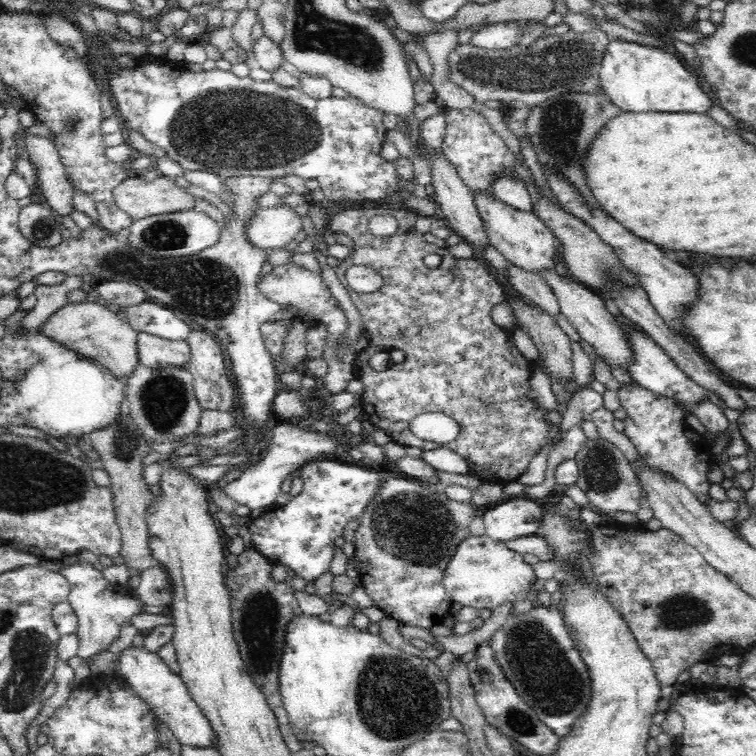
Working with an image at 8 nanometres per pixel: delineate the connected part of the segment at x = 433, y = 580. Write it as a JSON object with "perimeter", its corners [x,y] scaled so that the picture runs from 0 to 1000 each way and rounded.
{"perimeter":[[[512,624],[492,661],[483,667],[475,683],[475,696],[471,696],[467,738],[476,751],[474,774],[483,778],[496,802],[528,824],[563,833],[577,825],[589,825],[597,812],[597,795],[586,774],[586,762],[604,722],[623,709],[620,696],[631,679],[624,665],[595,661],[590,652],[561,646],[558,640],[537,632],[519,632]]]}

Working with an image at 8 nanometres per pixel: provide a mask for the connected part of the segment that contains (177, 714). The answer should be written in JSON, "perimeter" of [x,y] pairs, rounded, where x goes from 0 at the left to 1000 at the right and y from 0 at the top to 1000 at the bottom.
{"perimeter":[[[171,854],[156,866],[159,893],[177,915],[194,929],[205,947],[225,963],[229,976],[249,988],[280,988],[286,981],[276,952],[251,921],[237,893],[230,892],[209,865],[196,862],[190,854]]]}

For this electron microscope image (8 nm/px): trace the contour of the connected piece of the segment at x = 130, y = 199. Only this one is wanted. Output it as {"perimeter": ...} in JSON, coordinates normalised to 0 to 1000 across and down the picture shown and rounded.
{"perimeter":[[[172,233],[149,253],[152,270],[175,287],[176,292],[197,286],[254,278],[258,261],[221,233],[202,238]]]}

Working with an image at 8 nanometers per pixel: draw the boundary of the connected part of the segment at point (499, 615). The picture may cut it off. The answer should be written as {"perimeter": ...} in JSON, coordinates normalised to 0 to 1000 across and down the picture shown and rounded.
{"perimeter":[[[663,799],[653,803],[649,807],[649,816],[640,820],[640,825],[628,831],[624,836],[608,840],[578,841],[574,845],[583,849],[590,861],[597,861],[602,868],[610,869],[622,861],[628,861],[634,852],[648,844],[665,825],[667,812],[676,811],[680,804],[683,804],[681,799]]]}

